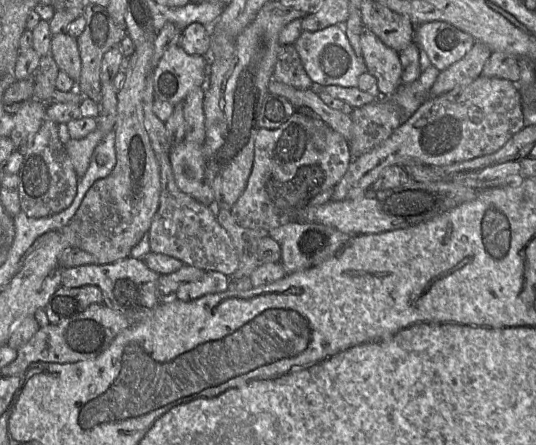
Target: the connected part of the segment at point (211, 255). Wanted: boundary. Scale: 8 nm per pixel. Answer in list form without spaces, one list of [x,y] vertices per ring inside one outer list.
[[[167,22],[159,31],[154,42],[151,70],[146,78],[143,93],[144,125],[160,166],[161,194],[157,212],[149,229],[149,245],[154,253],[162,253],[181,260],[184,264],[208,271],[218,271],[228,277],[238,268],[238,255],[228,232],[219,224],[209,206],[182,192],[175,181],[171,162],[170,145],[165,123],[153,111],[155,100],[153,71],[163,54],[172,46],[179,45],[182,31]]]

